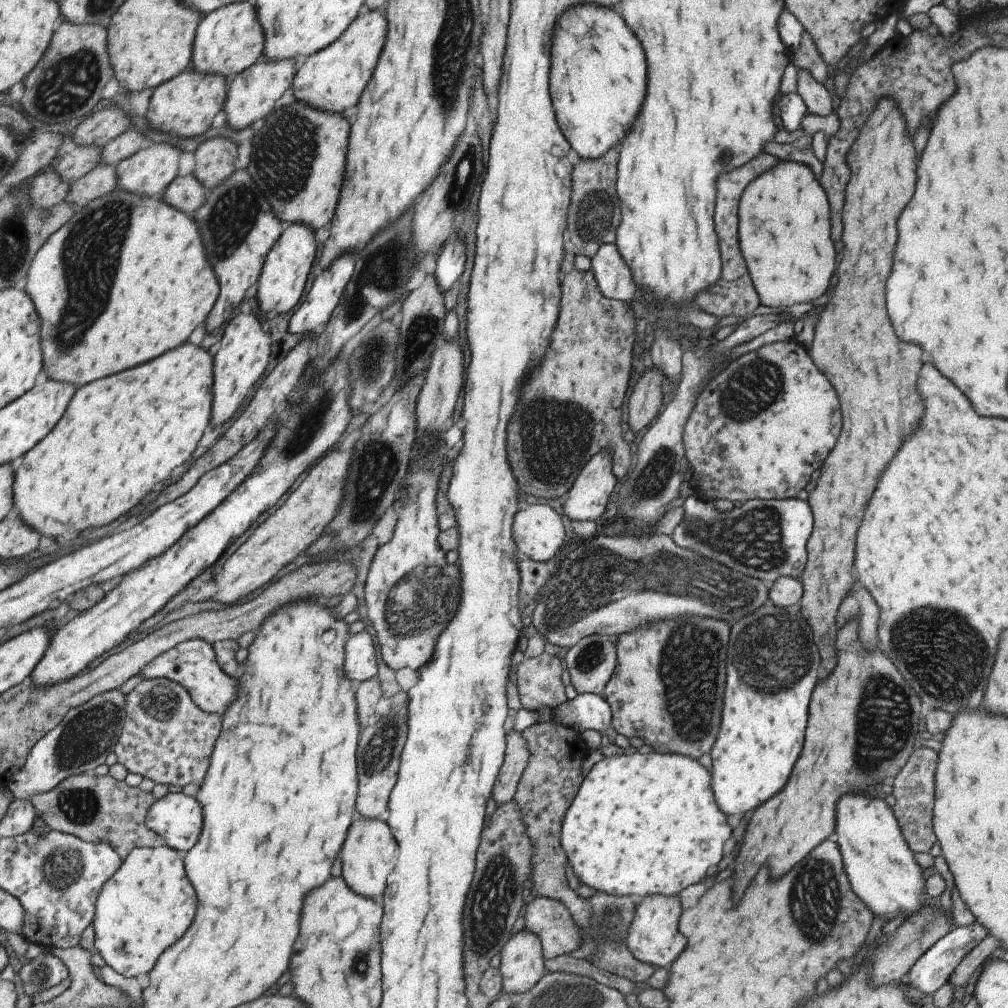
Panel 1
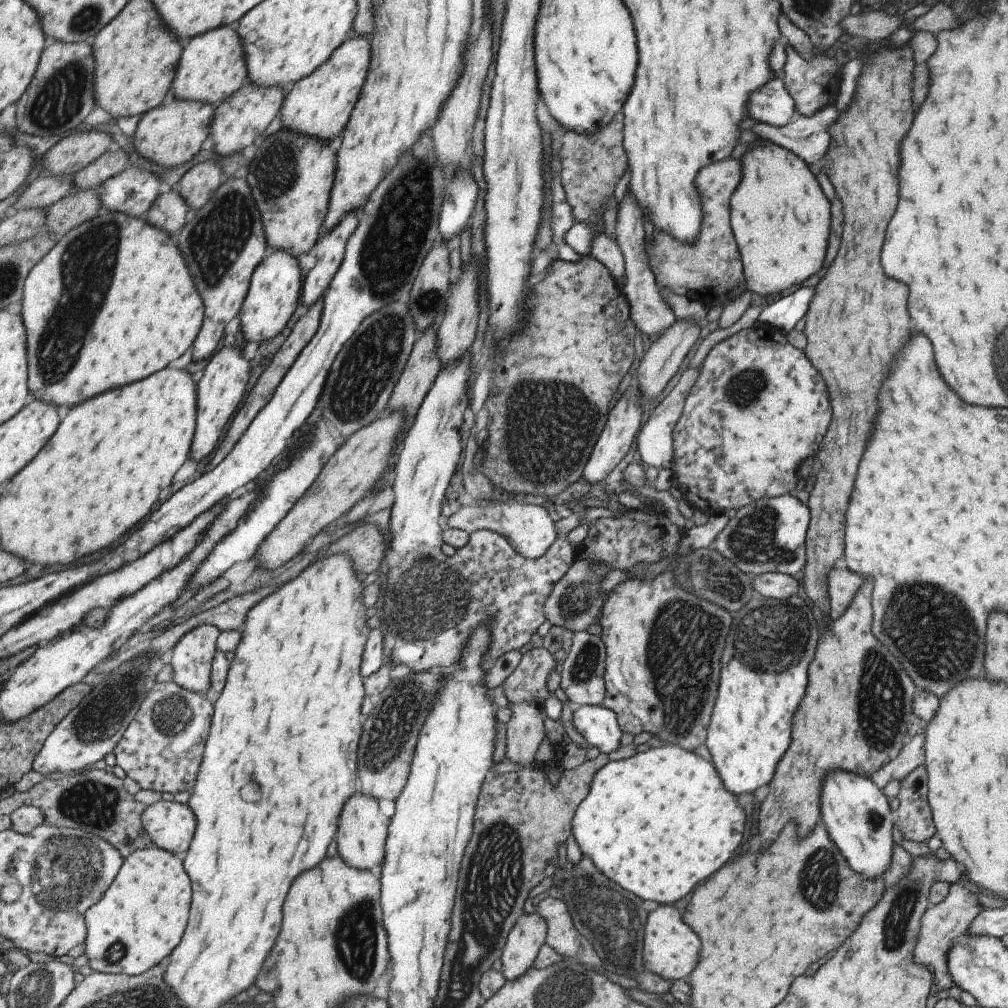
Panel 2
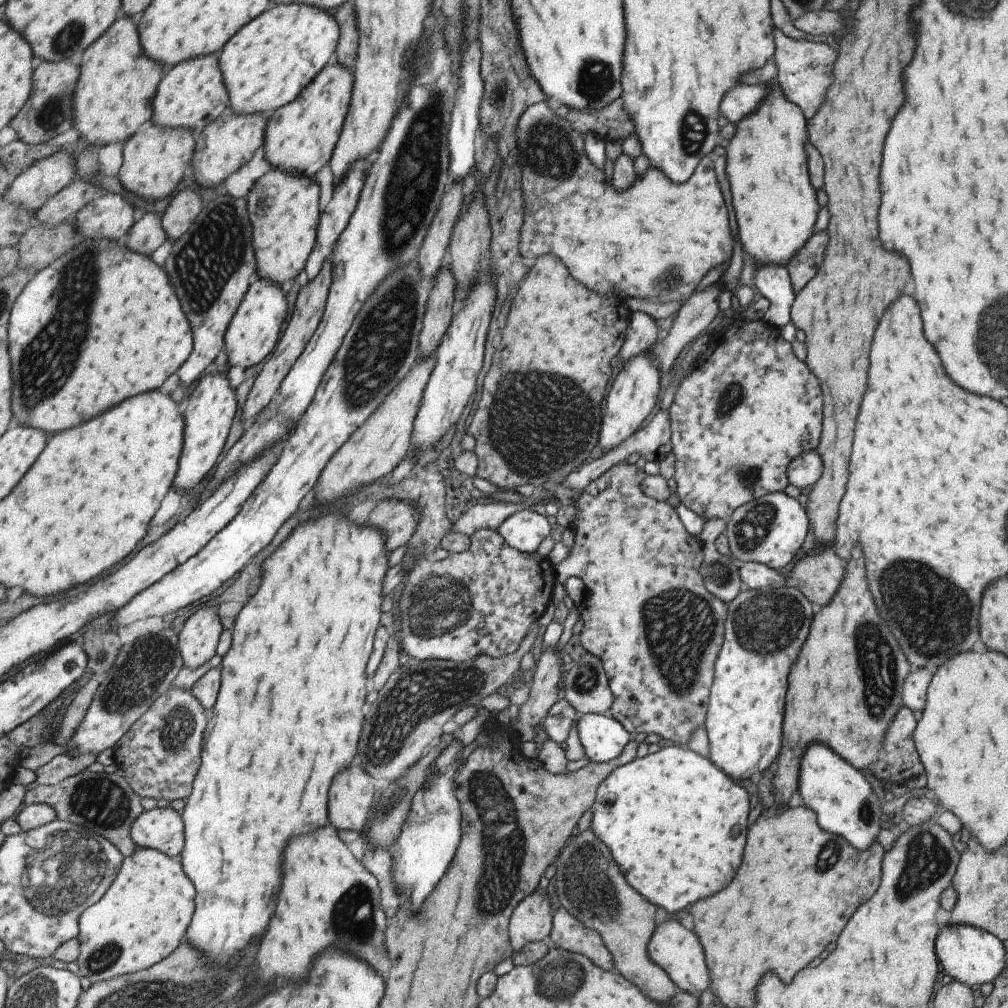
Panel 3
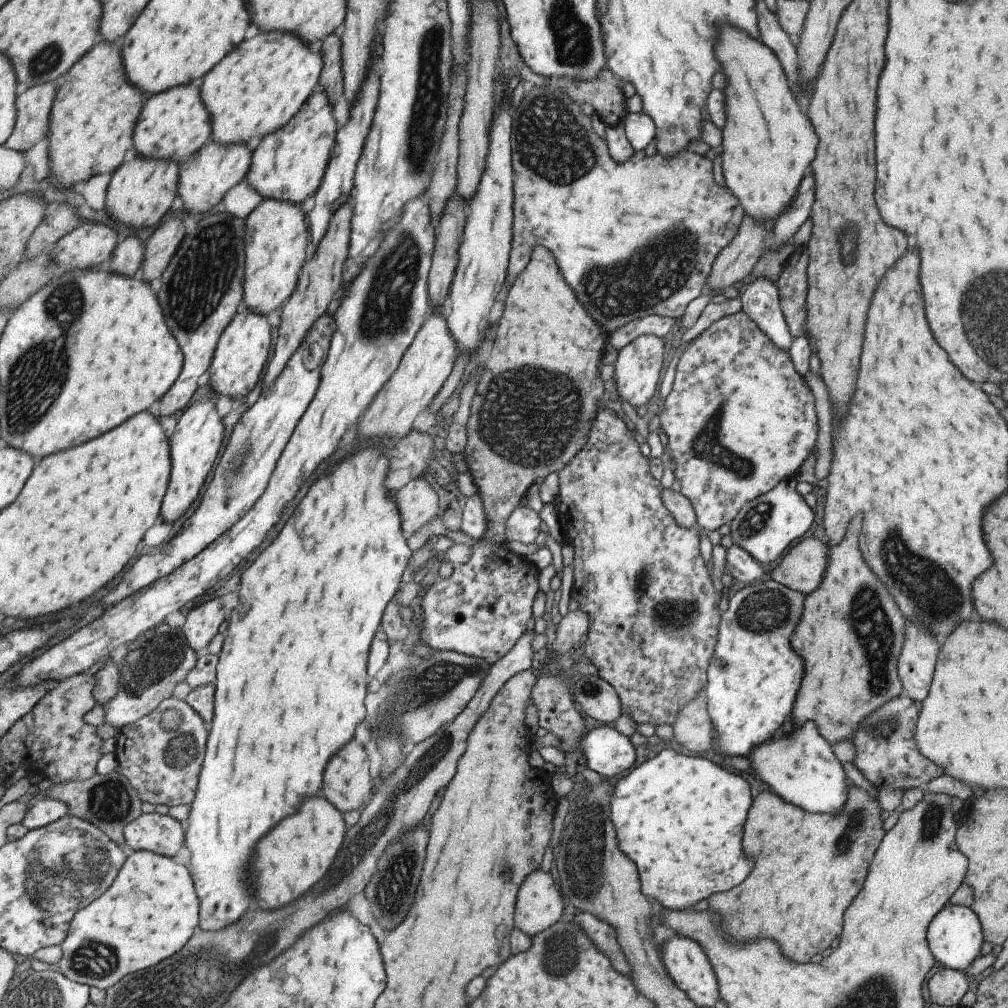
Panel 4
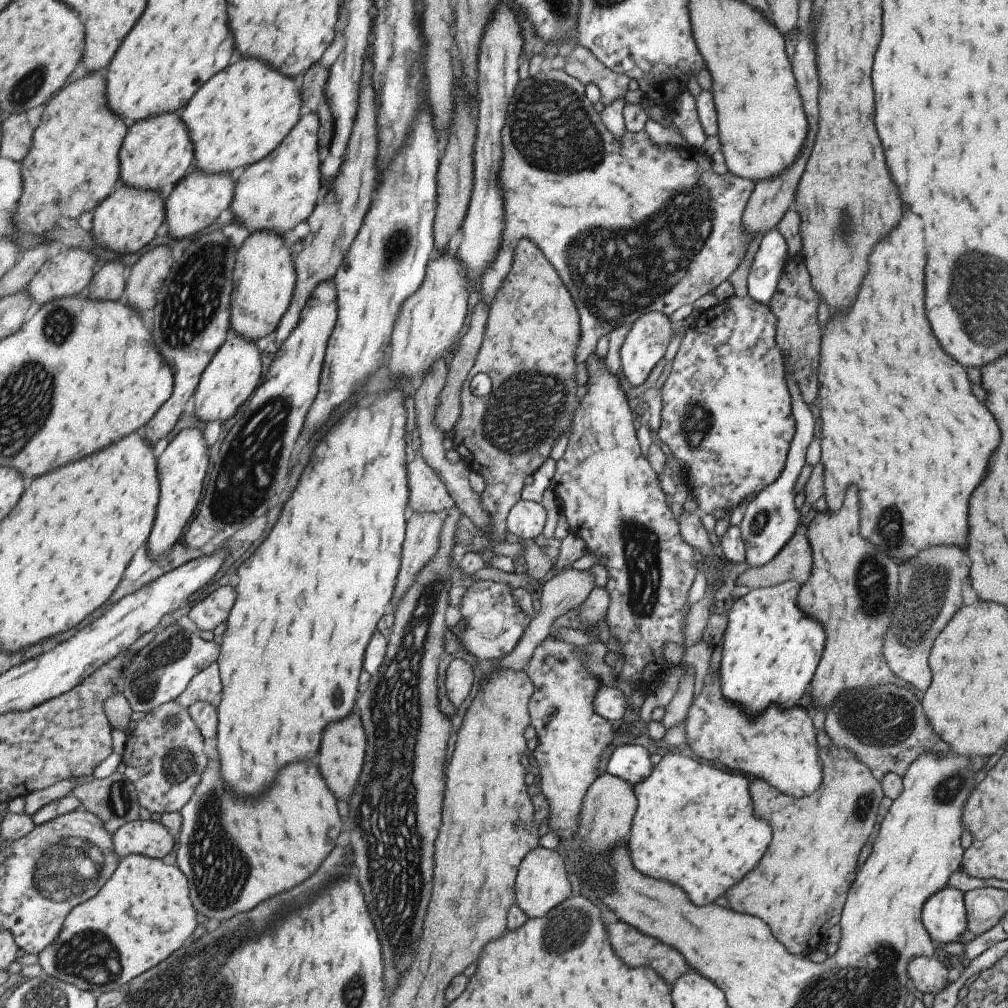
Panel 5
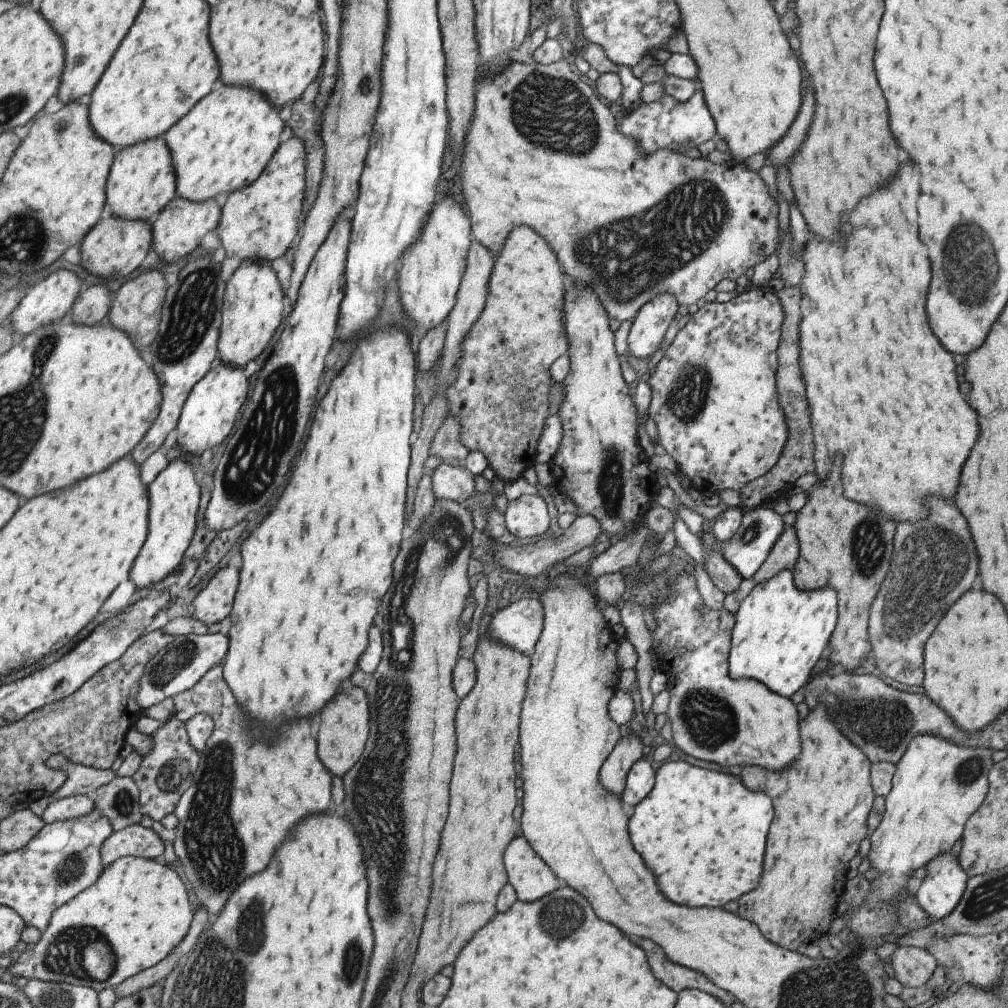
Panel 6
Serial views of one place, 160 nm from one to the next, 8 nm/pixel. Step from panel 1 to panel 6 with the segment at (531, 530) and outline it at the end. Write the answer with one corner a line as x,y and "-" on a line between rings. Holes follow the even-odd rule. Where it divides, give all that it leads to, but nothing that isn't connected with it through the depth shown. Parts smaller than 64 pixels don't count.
519,495
508,500
503,522
514,541
543,534
549,526
545,501
539,495

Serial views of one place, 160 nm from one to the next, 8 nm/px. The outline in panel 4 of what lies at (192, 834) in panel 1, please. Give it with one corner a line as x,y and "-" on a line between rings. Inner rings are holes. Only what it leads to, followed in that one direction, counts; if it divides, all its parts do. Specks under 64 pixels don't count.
143,813
126,826
126,844
135,851
153,851
168,857
175,856
185,842
182,829
179,821
167,813

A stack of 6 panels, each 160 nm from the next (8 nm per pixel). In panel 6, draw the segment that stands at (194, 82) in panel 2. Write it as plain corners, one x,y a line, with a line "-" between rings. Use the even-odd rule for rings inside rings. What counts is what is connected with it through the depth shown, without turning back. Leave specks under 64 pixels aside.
165,136
139,143
138,145
117,151
110,170
106,188
106,204
116,217
126,221
154,222
178,196
177,169
174,167
174,154
170,150

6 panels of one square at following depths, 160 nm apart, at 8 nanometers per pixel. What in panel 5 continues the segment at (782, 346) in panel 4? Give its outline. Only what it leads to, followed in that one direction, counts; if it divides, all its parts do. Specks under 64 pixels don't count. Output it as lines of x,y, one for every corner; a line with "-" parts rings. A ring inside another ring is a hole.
773,228
767,231
753,255
746,278
748,294
753,300
768,306
775,285
784,267
786,242
-
784,370
784,377
790,394
791,414
794,420
794,435
788,446
786,461
780,475
769,484
760,490
757,497
747,505
745,514
739,523
741,538
744,542
744,562
748,568
757,568
767,564
781,547
791,538
794,533
797,522
805,519
799,518
798,510
793,506
793,494
791,489
799,470
803,468
805,460
805,450
813,438
813,429
815,422
811,417
811,412
807,405
801,400
798,388
794,379

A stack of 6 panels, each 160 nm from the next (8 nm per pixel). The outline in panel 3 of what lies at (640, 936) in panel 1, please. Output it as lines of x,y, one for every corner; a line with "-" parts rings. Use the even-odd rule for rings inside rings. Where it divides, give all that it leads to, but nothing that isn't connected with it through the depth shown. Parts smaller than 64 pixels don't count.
675,920
663,922
655,927
646,944
646,954
653,963
664,970
664,974
672,980
679,991
701,995
703,991
709,990
709,976
707,976
707,968
703,962
701,944
697,942
693,932
685,930

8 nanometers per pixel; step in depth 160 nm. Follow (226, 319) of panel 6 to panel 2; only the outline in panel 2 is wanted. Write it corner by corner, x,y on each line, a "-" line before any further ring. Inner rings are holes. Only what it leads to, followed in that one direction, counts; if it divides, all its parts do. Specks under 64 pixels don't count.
282,128
273,136
267,136
258,143
257,154
248,167
246,180
251,184
255,200
262,213
266,225
267,242
273,248
293,252
295,256
307,254
318,244
318,238
325,228
327,214
330,211
331,190
337,176
339,154
331,152
327,142
319,142
319,138
303,136
299,132
291,132

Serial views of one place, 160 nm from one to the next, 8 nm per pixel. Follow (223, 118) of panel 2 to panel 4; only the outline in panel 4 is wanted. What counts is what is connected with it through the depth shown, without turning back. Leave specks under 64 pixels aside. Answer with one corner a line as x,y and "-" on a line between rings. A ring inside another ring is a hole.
211,140
193,159
181,166
178,196
182,200
183,210
201,214
215,208
233,187
245,180
252,162
253,152
249,152
246,145
222,145

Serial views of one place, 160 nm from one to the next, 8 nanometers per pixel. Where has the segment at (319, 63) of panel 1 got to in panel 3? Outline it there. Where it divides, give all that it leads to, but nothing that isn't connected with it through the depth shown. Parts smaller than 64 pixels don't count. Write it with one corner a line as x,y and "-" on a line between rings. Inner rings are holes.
334,59
297,100
273,114
268,120
264,142
264,157
271,166
291,175
314,177
327,164
331,164
334,150
346,126
353,88
354,73

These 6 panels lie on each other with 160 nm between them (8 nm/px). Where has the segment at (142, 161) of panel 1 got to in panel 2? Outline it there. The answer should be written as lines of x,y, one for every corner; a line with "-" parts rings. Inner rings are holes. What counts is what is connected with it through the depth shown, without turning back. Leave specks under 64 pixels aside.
133,166
103,182
99,190
102,206
135,218
147,217
155,200
165,191
157,175

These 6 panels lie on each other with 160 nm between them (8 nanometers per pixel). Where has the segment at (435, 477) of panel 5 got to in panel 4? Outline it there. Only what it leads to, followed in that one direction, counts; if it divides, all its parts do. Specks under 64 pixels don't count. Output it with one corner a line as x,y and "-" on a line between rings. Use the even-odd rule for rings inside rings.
425,475
409,481
396,492
396,496
402,512
402,529
408,537
439,514
437,490

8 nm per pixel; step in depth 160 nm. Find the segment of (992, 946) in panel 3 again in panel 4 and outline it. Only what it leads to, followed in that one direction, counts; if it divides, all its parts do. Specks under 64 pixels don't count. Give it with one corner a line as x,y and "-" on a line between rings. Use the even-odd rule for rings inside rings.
945,903
927,925
926,941
934,959
941,962
943,967
965,974
969,963
979,957
979,946
983,942
977,915
969,907

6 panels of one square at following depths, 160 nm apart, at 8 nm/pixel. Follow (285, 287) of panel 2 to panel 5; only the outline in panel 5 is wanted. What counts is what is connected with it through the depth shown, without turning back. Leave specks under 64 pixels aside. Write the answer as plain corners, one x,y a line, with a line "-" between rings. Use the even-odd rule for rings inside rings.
233,329
229,331
230,335
226,343
211,360
194,394
193,414
206,424
217,421
220,424
229,422
239,412
239,408
251,398
251,394
257,390
263,378
263,362
261,362
261,352
257,348
256,341
239,336

